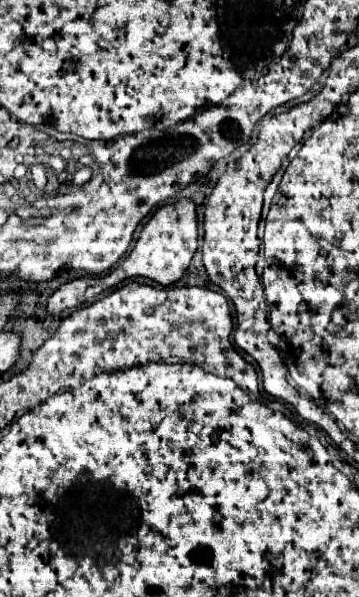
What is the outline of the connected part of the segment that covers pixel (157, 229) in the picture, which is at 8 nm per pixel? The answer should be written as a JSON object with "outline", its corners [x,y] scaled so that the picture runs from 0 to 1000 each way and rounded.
{"outline":[[[499,337],[487,343],[448,347],[398,380],[370,420],[337,441],[337,454],[354,467],[370,464],[409,464],[448,477],[482,477],[499,471],[538,427],[549,420],[549,357],[538,337]]]}

